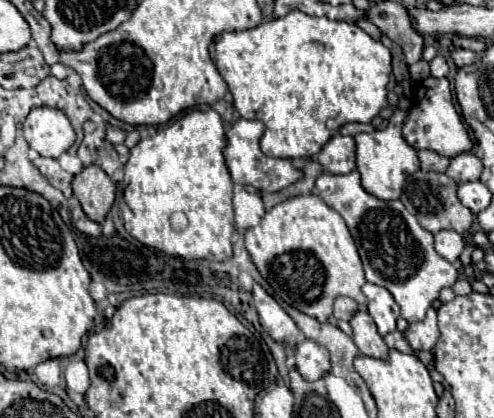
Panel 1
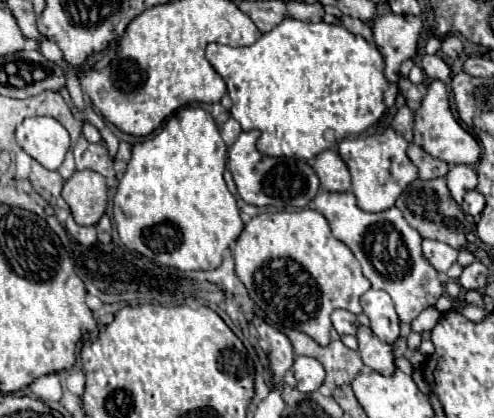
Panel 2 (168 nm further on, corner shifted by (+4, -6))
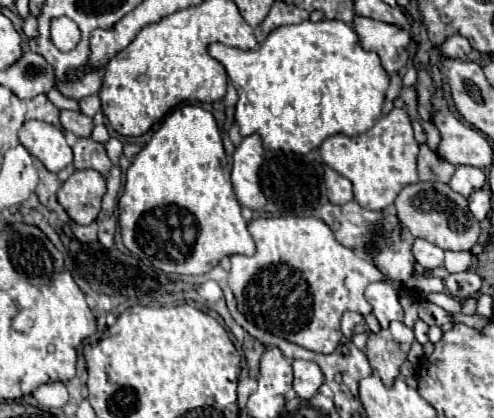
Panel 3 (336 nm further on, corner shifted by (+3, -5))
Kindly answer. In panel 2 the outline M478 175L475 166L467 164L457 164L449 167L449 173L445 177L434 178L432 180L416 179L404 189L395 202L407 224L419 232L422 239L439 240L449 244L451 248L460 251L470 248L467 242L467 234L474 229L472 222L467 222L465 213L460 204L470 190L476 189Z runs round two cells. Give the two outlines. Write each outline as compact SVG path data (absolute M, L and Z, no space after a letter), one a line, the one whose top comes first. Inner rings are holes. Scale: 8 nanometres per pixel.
M467 164L450 166L449 173L445 175L445 178L451 196L459 205L463 203L467 192L476 189L478 184L476 167Z
M445 177L427 181L416 179L399 195L395 207L402 212L407 224L419 232L422 239L445 242L457 251L470 248L467 234L474 229L474 224L467 222L461 206L450 194Z

